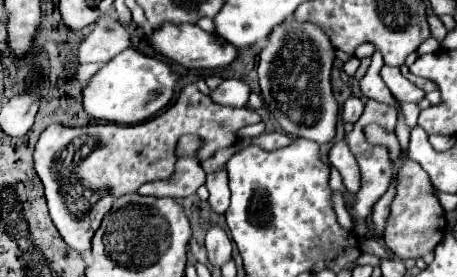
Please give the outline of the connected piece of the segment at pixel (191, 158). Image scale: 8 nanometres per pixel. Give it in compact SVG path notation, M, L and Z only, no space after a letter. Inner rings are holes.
M195 135L182 136L176 146L178 155L172 177L164 181L146 183L138 189L140 195L156 195L156 197L188 197L194 195L196 189L204 183L206 173L202 171L195 153L202 142Z

